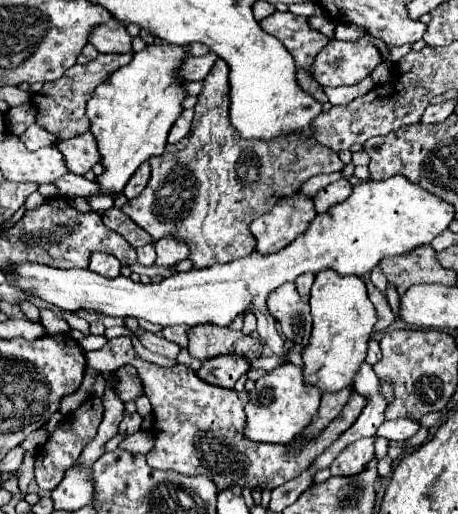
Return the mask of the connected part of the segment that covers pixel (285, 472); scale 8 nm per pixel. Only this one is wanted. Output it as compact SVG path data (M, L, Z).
M116 337L110 339L110 343L106 347L102 347L100 351L90 351L86 353L86 361L88 367L98 369L100 373L106 371L114 371L120 365L132 365L138 369L138 375L144 383L144 395L150 399L152 403L152 411L154 411L154 449L146 455L150 467L154 469L170 469L170 471L178 471L184 475L204 475L210 477L220 491L232 489L234 485L240 487L248 487L248 489L262 489L266 487L268 491L276 489L278 485L294 479L298 473L302 473L302 469L306 469L306 465L310 465L310 461L314 461L314 457L318 457L318 453L322 453L322 449L328 449L358 417L358 413L364 409L366 399L358 393L354 393L350 397L350 401L346 403L346 407L342 409L342 413L330 421L330 425L326 429L322 429L322 433L318 433L318 437L314 437L314 441L296 441L290 445L270 445L270 443L258 443L258 441L250 441L246 437L242 437L242 429L246 429L246 401L250 401L250 393L248 391L234 391L234 389L222 389L222 387L214 387L206 381L202 381L196 371L192 371L186 365L174 365L174 367L160 367L156 363L148 363L144 359L140 359L132 347L130 337Z

